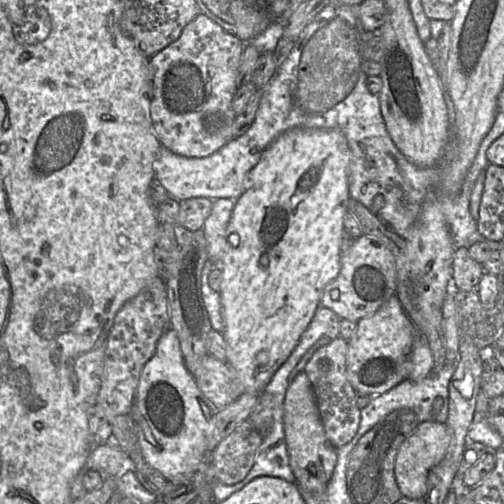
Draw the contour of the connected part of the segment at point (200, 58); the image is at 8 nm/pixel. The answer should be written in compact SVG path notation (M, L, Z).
M199 13L184 27L176 41L149 58L146 97L150 119L162 147L184 157L204 158L233 139L233 123L237 115L232 109L232 100L237 90L237 75L244 44L237 36Z

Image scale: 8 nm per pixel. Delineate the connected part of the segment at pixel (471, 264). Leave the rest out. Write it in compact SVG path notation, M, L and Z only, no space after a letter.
M466 247L456 249L453 261L453 288L455 290L477 290L484 274L482 264L469 255Z

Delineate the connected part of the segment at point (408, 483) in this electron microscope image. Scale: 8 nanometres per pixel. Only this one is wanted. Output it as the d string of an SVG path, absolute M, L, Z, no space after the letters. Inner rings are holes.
M421 422L414 432L402 443L396 455L394 476L402 496L410 499L424 498L427 491L427 476L430 469L445 456L451 440L445 423Z

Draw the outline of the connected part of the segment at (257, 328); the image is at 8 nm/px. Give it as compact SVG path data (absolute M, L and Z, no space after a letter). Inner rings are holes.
M297 128L278 137L263 153L258 164L249 172L246 189L235 200L235 206L226 228L226 240L223 255L218 262L222 281L219 294L221 296L224 330L222 332L226 342L227 364L237 375L244 393L261 394L278 368L289 357L296 347L302 333L310 323L320 304L324 288L334 280L341 269L341 238L344 231L344 215L350 196L350 162L351 154L344 135L338 130L322 130Z

